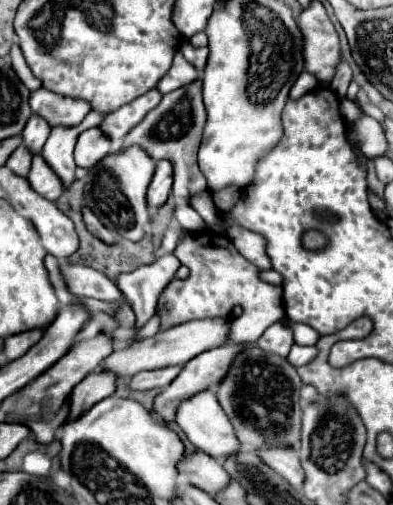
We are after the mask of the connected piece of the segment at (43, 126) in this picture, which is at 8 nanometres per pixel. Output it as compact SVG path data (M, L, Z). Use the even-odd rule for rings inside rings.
M31 114L25 130L23 130L23 144L33 152L39 154L47 136L51 132L49 122L45 122L45 118L37 118L37 114Z

